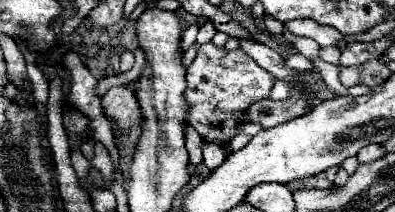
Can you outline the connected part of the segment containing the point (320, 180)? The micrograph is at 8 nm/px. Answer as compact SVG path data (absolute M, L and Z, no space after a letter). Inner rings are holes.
M314 176L314 178L300 178L300 180L294 180L294 182L288 182L286 184L290 192L296 192L296 190L302 190L302 188L336 188L334 182L330 182L326 176Z

